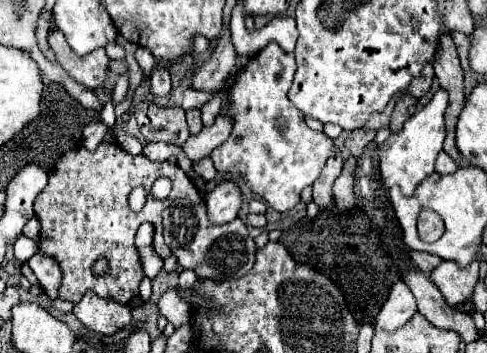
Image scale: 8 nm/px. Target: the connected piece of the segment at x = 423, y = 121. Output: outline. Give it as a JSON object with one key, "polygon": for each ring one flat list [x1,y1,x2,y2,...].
{"polygon":[[438,88,430,102,410,116,402,128,402,132,392,134,382,146,380,146,380,174,386,186,400,186,404,196,414,194,416,186,436,172,436,158,442,152,442,144,446,138,444,128,444,110,448,106,448,94,446,90]]}

